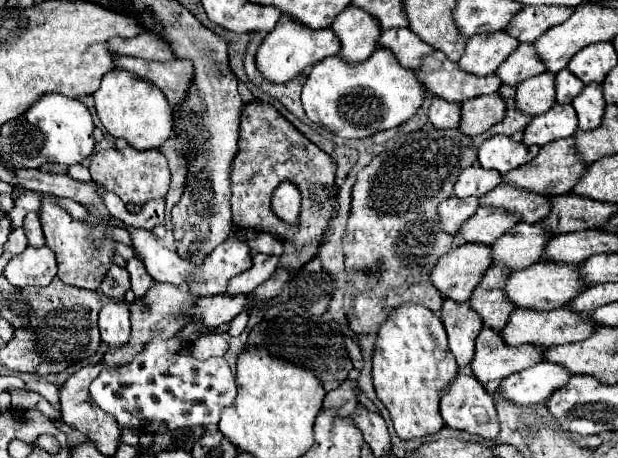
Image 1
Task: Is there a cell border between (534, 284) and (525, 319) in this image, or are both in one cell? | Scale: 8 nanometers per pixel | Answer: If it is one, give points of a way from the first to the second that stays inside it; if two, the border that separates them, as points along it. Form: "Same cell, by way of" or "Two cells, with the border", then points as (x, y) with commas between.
Two cells, with the border (514, 309), (536, 310), (537, 312), (540, 312), (556, 310), (557, 308), (564, 307)

